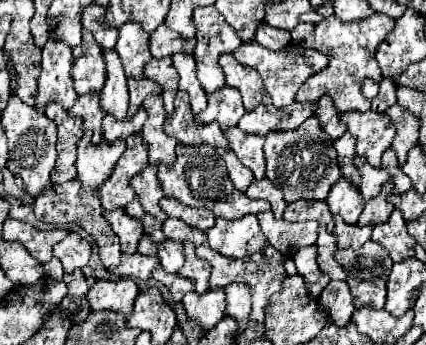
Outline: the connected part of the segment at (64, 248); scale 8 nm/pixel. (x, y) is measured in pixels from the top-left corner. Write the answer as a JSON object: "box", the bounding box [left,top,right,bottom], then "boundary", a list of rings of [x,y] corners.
{"box":[53,236,89,272],"boundary":[[[65,236],[53,246],[53,258],[61,260],[63,272],[73,272],[87,264],[89,250],[89,242],[77,242],[77,236]]]}

